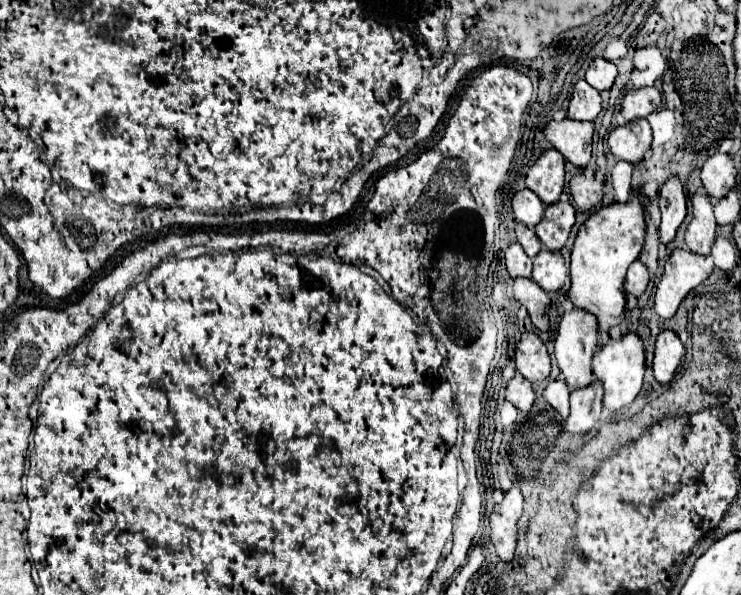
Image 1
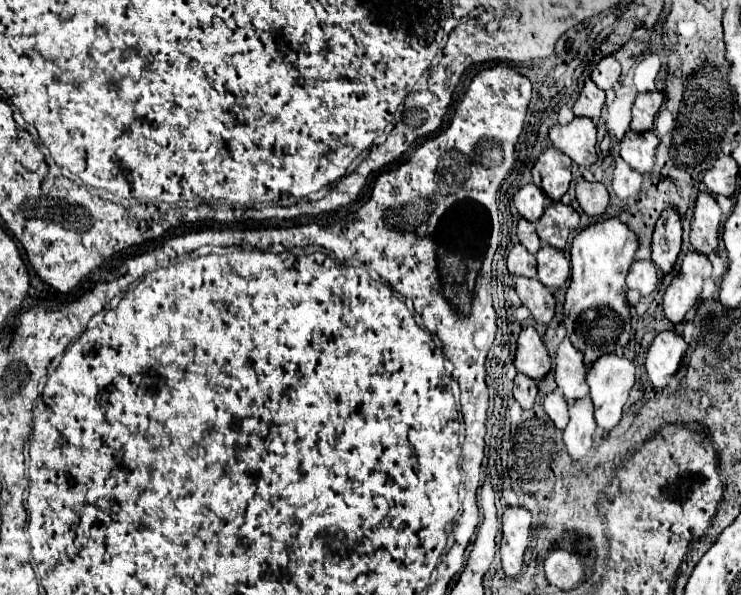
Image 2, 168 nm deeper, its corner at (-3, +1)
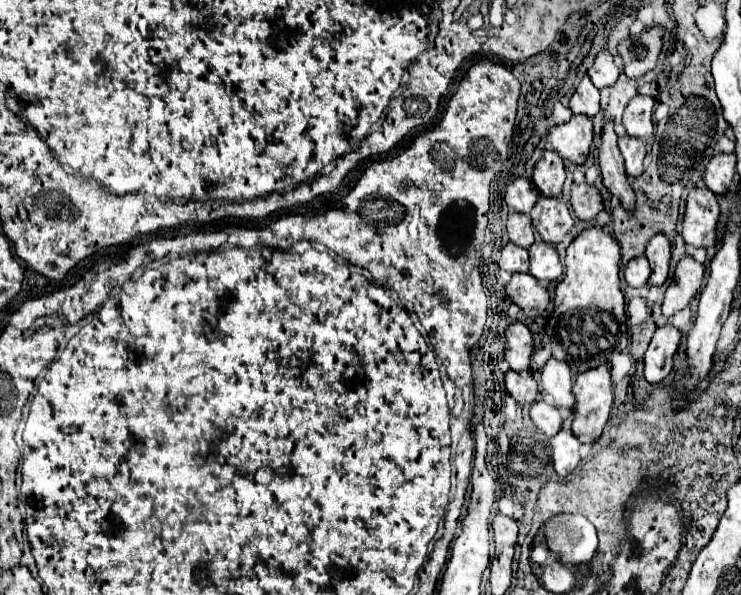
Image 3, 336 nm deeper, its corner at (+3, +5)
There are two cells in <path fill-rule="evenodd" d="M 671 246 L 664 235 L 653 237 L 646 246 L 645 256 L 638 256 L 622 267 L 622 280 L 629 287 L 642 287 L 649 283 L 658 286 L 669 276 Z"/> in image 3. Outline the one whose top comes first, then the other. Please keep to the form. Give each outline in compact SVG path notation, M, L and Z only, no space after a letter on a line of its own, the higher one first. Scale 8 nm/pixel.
M662 234L654 236L646 246L645 257L649 261L651 272L648 283L654 286L665 283L664 281L669 276L671 258L671 246L668 239Z
M638 256L622 267L622 280L626 281L629 287L642 287L648 283L650 278L649 261L645 256Z

